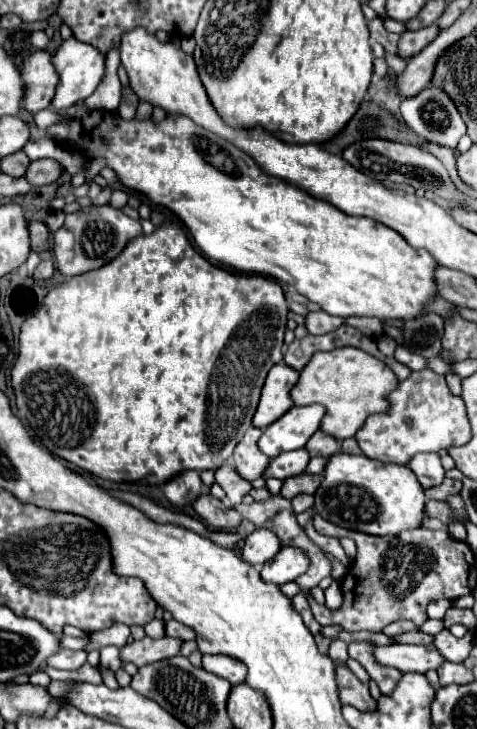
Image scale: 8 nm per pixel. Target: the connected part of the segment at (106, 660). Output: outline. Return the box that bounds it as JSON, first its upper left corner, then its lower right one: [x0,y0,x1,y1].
[100,645,123,672]

